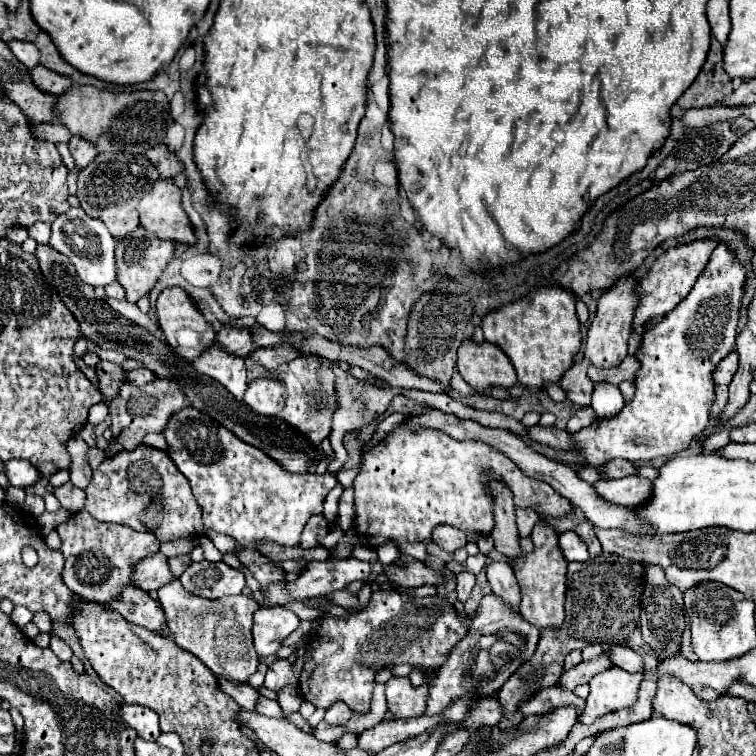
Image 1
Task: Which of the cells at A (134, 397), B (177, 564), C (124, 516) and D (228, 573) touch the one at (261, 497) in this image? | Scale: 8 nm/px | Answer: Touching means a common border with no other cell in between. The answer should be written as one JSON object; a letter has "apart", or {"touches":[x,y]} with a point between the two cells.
{"A":{"touches":[172,415]},"B":"apart","C":{"touches":[189,485]},"D":"apart"}

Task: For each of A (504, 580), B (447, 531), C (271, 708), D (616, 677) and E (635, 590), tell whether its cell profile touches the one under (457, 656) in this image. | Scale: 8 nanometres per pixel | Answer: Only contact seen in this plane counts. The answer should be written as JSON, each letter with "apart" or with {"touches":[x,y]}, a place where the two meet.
{"A":{"touches":[504,601]},"B":"apart","C":"apart","D":"apart","E":{"touches":[523,662]}}

